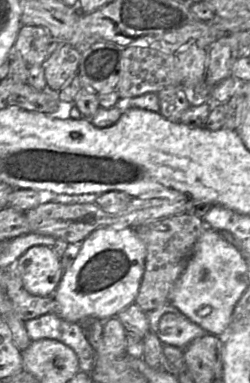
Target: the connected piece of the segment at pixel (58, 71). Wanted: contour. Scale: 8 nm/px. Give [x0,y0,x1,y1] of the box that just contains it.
[42,44,80,93]

